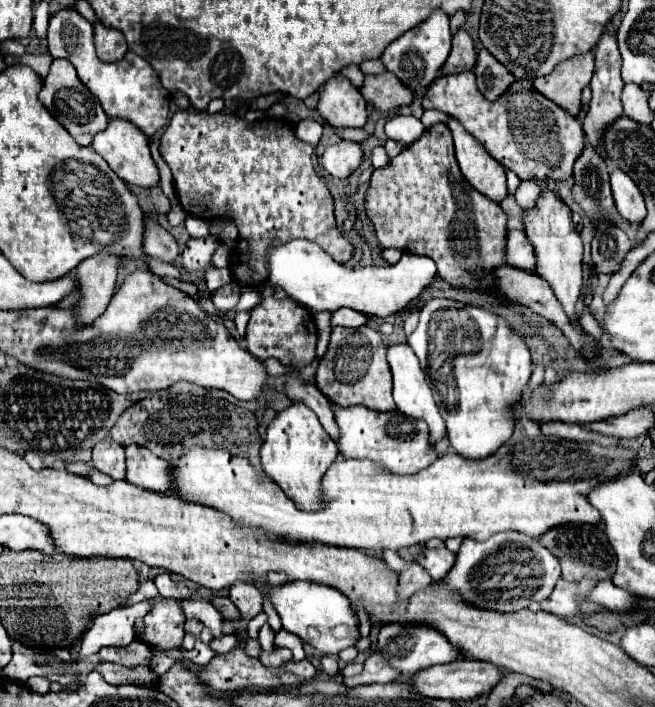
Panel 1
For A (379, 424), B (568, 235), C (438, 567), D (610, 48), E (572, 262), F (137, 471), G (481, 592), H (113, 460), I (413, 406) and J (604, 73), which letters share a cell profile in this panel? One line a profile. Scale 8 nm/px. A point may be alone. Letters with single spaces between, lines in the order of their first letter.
A
B E
C
D J
F
G
H
I

